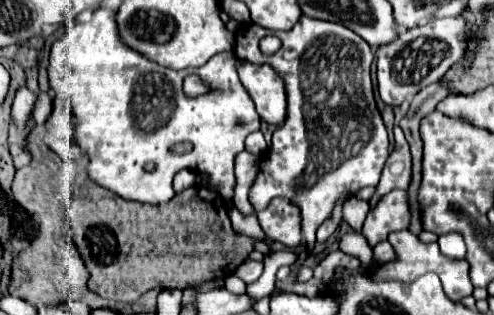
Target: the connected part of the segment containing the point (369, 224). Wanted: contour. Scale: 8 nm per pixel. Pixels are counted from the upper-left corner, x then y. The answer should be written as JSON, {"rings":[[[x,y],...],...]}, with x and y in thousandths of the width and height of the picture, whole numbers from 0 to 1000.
{"rings":[[[796,603],[771,629],[763,660],[743,679],[731,743],[743,756],[747,781],[783,762],[787,737],[816,730],[828,711],[828,660],[824,660],[824,610]]]}

